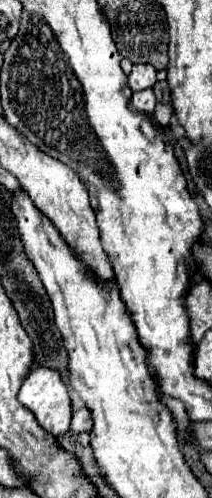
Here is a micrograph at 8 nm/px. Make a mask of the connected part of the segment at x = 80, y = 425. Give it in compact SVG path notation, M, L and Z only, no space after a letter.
M81 408L81 410L77 410L75 414L73 414L73 420L71 420L71 430L73 432L85 432L85 430L91 430L91 412L87 412L85 408Z

